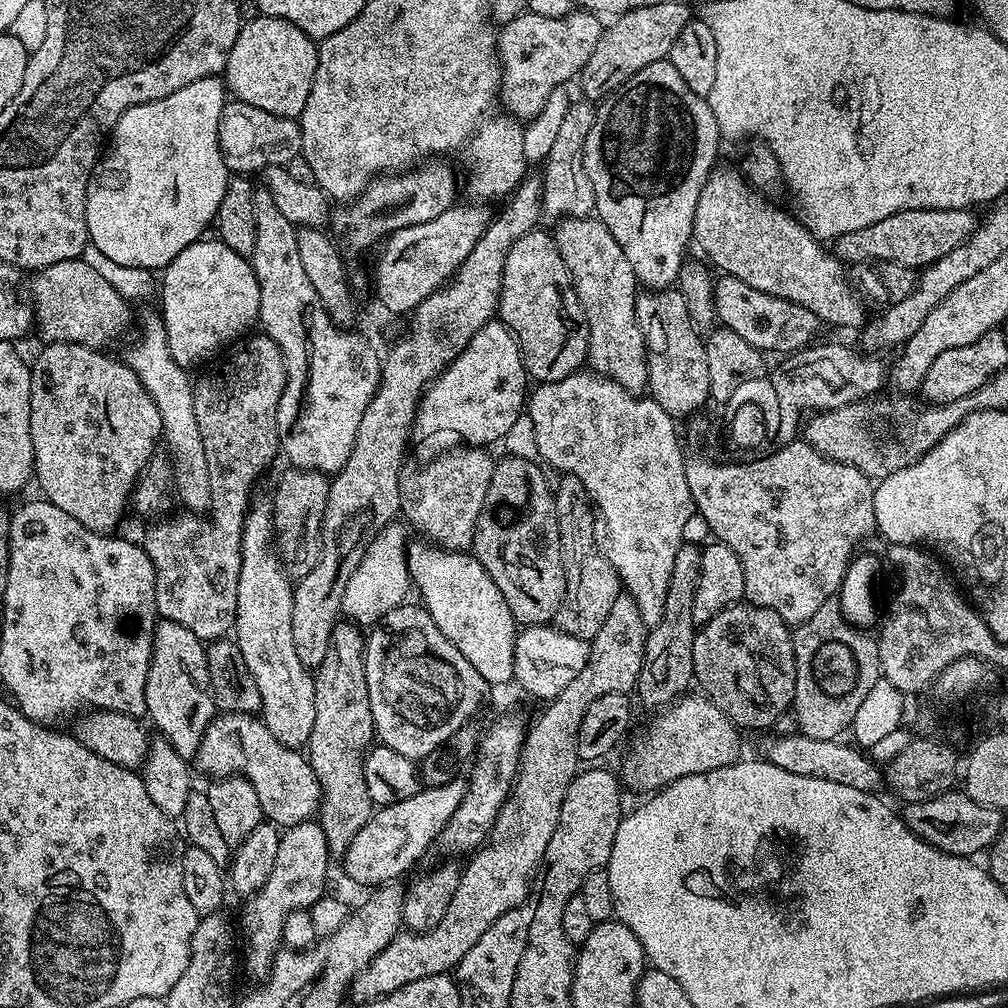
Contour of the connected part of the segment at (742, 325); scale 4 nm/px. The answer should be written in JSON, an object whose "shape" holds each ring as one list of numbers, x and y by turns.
{"shape":[[721,275,715,281,714,291,717,321,723,327,734,330,734,334,742,334,750,346,759,348,765,354,798,352,809,347,817,339,816,331,821,331,820,319,810,314,806,306,786,302,786,298,774,298,774,294,762,294,762,290,754,290,754,286,746,286,746,282,733,276]]}

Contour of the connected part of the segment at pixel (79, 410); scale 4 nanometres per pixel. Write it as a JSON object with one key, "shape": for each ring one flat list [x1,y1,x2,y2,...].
{"shape":[[44,344,41,347,40,357,37,358,36,364,31,365,32,381,30,382,30,442,34,446,34,480,40,483,43,499,49,500,58,510,66,510,70,518,78,518,82,526,101,534,112,534,117,531,120,519,124,516,124,511,129,511,130,501,133,499,136,486,140,483,140,477,144,475,144,469,152,457,157,455,159,445,162,440,164,427,162,418,158,414,158,406,154,398,142,386,140,376,130,370,130,366,123,359,115,360,112,356,107,356,107,351,82,346,81,344]]}

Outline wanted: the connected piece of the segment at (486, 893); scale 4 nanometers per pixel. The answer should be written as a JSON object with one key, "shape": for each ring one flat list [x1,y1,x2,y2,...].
{"shape":[[622,594,614,602,610,609,610,615,606,622,595,629,591,637,588,650,588,661,582,666,582,674,562,690,554,699,547,701,544,713,536,720,536,725,527,729,524,737,524,753,520,756,520,771,516,774,516,783,512,785,512,793,508,800,500,807,500,813,496,823,492,826,490,842,476,849,471,853,472,860,462,868,460,885,454,890,454,898,450,898,450,907,446,910,442,922,434,926,428,932,401,931,395,936,372,960,370,966,362,972,358,978,354,978,350,989,350,1000,360,1006,366,1006,372,1000,380,996,394,994,394,990,402,990,410,982,418,982,418,978,430,978,431,976,442,976,451,973,462,958,478,942,478,938,486,933,498,918,506,914,512,908,520,906,526,901,534,888,534,881,537,879,541,864,544,862,544,855,554,830,558,827,558,820,562,815,562,804,566,798,567,788,571,785,578,773,578,730,582,727,582,718,586,718,586,710,596,699,602,698,602,694,628,694,633,691,638,682,638,674,642,674,642,662,646,654,646,638,650,629,646,622,642,622,642,613,638,610,638,602,627,594]]}

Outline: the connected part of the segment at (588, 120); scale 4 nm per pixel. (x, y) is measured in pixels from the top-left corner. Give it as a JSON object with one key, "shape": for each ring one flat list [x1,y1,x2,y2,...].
{"shape":[[577,99,566,110,566,122,558,130,554,141,554,147,550,149,545,164,543,165,542,179,544,190,542,202,544,203,543,215,556,216,555,218,582,218,592,216,596,211,594,202,594,186,590,186,590,178,586,174,584,165,584,147,586,146,586,134,590,134,590,126,596,121,595,103,587,99]]}

